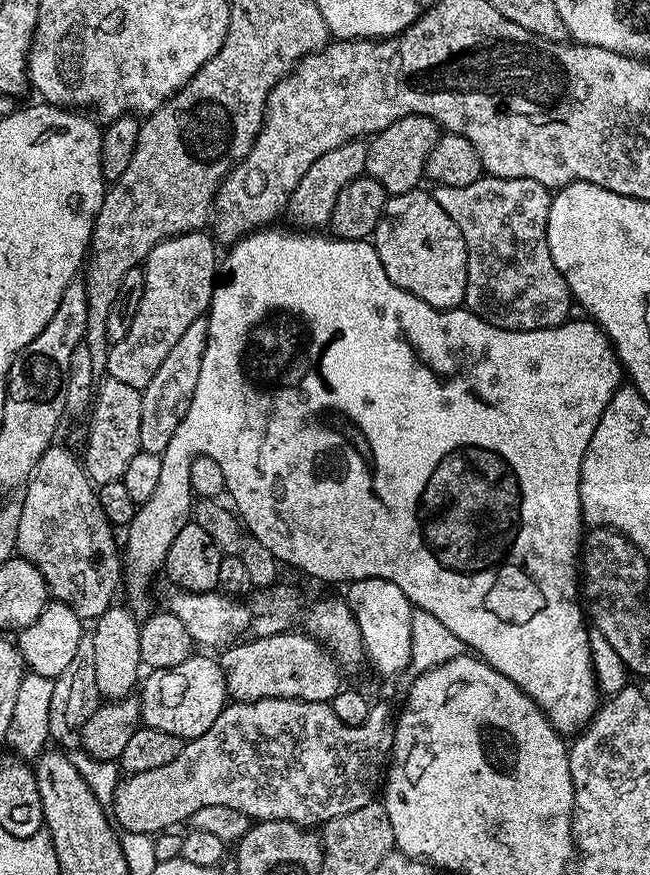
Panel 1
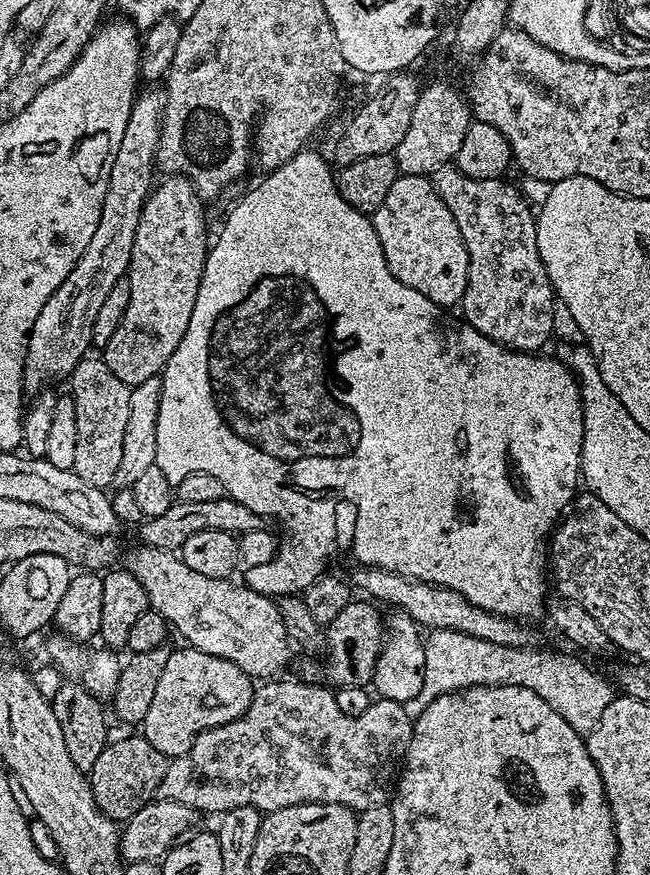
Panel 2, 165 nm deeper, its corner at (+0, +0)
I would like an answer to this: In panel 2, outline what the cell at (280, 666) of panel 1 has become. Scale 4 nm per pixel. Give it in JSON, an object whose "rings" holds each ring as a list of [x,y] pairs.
{"rings":[[[353,598],[342,609],[342,614],[334,622],[326,625],[327,649],[324,664],[324,676],[333,689],[346,686],[363,688],[371,685],[376,660],[380,656],[380,645],[384,642],[385,625],[382,623],[382,612],[375,603],[364,598]]]}

